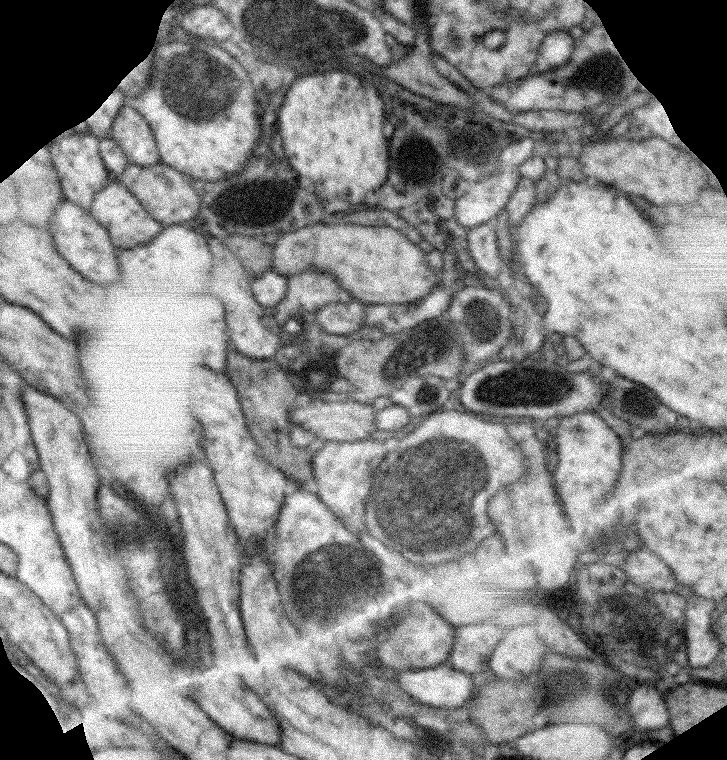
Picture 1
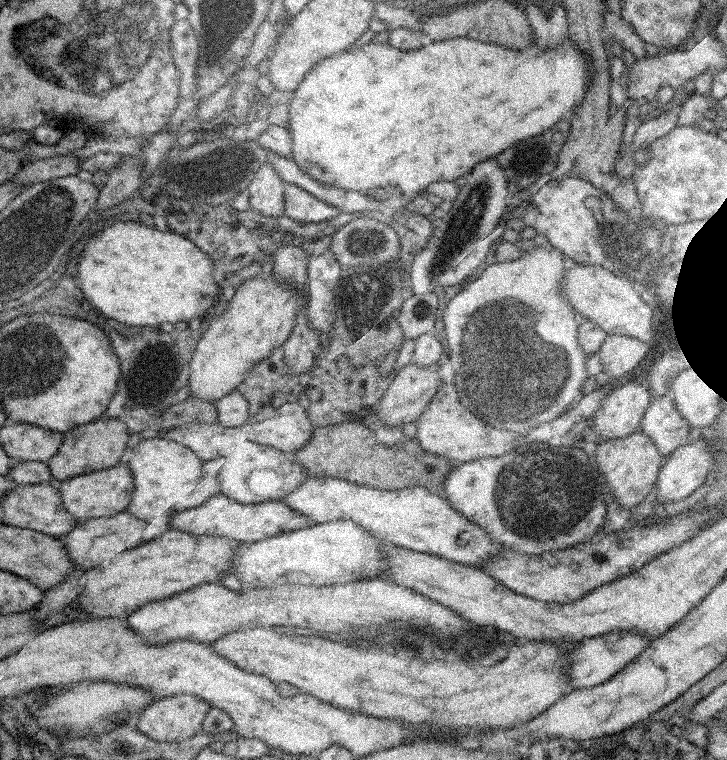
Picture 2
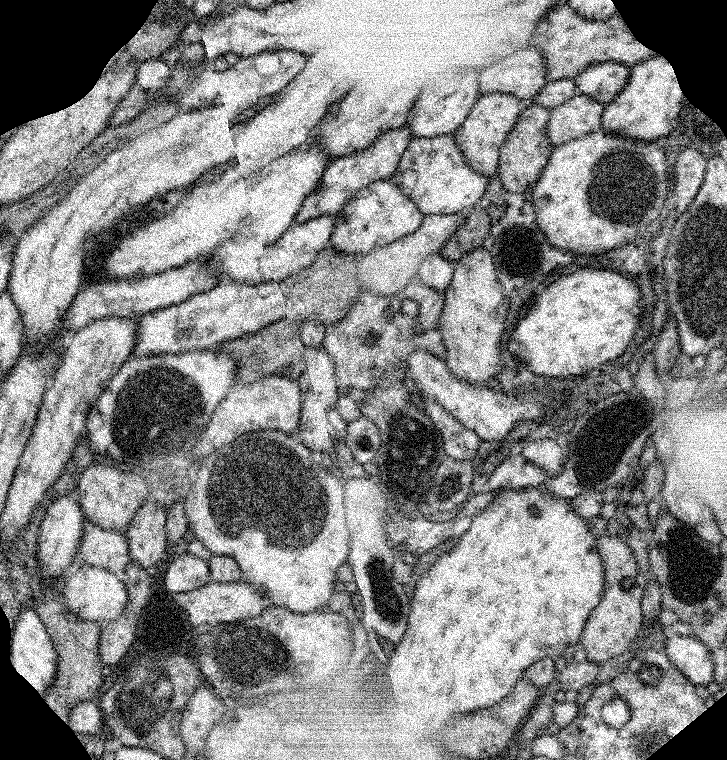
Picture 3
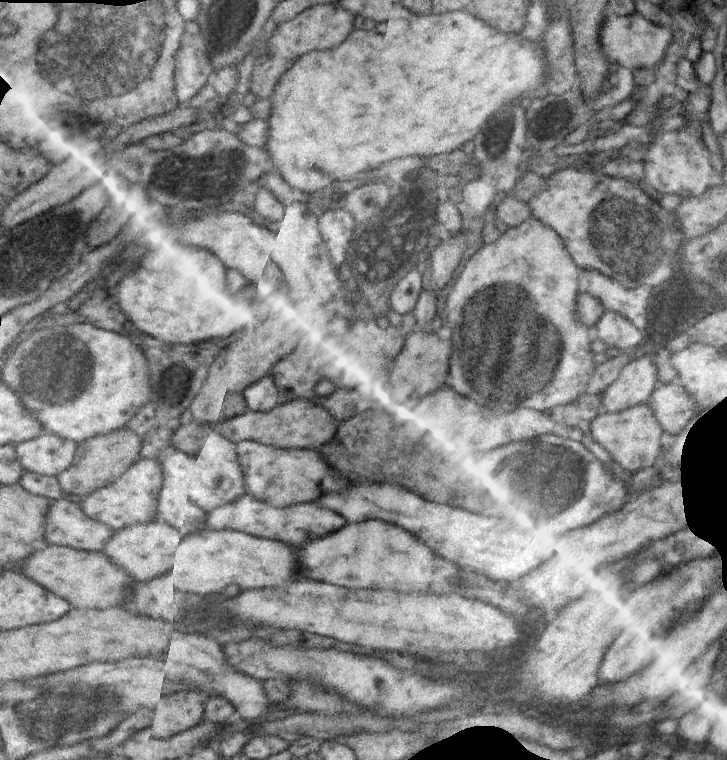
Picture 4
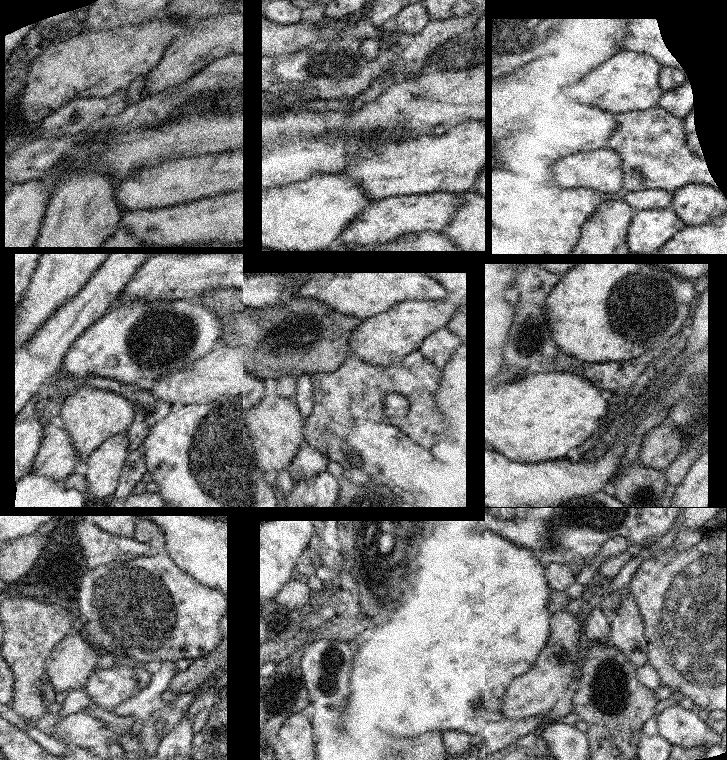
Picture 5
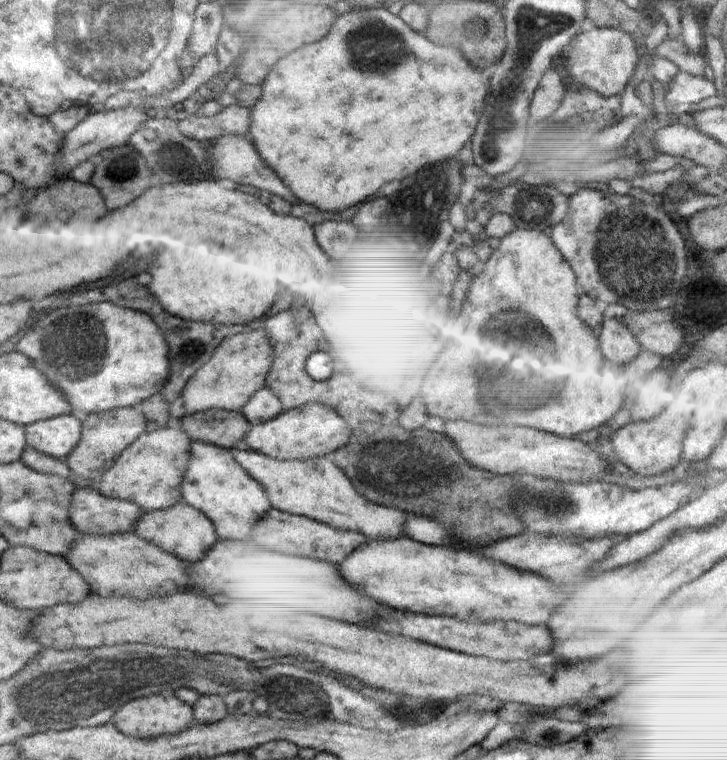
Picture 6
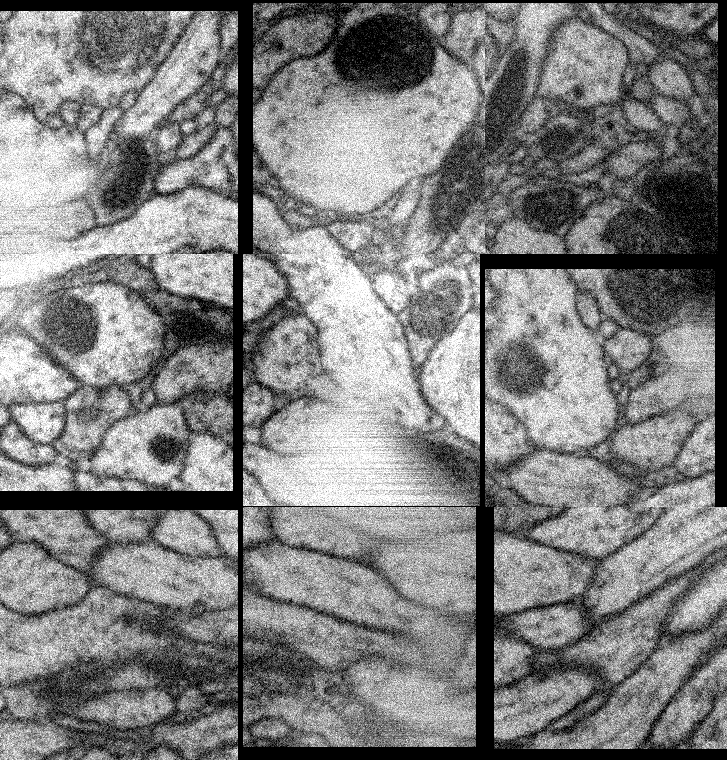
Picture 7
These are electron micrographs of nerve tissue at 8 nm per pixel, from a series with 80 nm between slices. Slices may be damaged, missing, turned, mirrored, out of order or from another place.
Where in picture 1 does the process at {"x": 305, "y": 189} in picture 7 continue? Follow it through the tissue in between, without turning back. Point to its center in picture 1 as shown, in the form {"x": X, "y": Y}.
{"x": 599, "y": 262}

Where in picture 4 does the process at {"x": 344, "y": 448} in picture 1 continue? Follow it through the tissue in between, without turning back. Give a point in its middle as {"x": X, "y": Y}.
{"x": 450, "y": 420}

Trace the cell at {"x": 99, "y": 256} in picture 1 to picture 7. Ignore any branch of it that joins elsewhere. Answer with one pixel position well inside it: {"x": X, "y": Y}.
{"x": 184, "y": 532}

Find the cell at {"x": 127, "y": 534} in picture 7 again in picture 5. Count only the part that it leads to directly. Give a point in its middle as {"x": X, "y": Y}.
{"x": 598, "y": 168}

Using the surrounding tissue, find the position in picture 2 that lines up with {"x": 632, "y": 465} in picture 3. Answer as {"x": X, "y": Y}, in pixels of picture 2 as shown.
{"x": 207, "y": 137}

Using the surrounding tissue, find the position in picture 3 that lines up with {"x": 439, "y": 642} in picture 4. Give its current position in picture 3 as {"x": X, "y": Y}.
{"x": 147, "y": 228}

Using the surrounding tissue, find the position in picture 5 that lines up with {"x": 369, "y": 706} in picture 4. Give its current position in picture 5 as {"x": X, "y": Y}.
{"x": 268, "y": 70}

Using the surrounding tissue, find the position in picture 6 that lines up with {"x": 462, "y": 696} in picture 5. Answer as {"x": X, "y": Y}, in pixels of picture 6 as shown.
{"x": 392, "y": 59}

